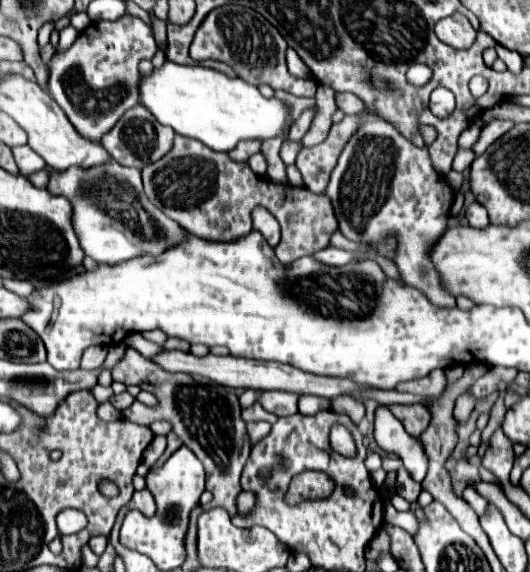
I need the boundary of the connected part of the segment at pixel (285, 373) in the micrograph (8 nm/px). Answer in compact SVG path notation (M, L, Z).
M162 349L160 353L156 353L154 357L150 357L152 363L160 365L164 371L170 373L188 373L188 375L202 375L208 377L212 381L216 381L218 385L224 387L242 387L242 389L282 389L282 391L292 391L292 393L312 393L318 397L338 397L344 393L350 393L354 389L364 389L362 385L356 385L348 379L332 379L332 377L316 377L312 373L304 373L300 369L294 369L292 365L284 365L278 361L256 361L256 359L244 359L244 357L222 357L222 355L212 355L208 353L206 357L194 357L192 353L184 353L184 351L166 351Z

